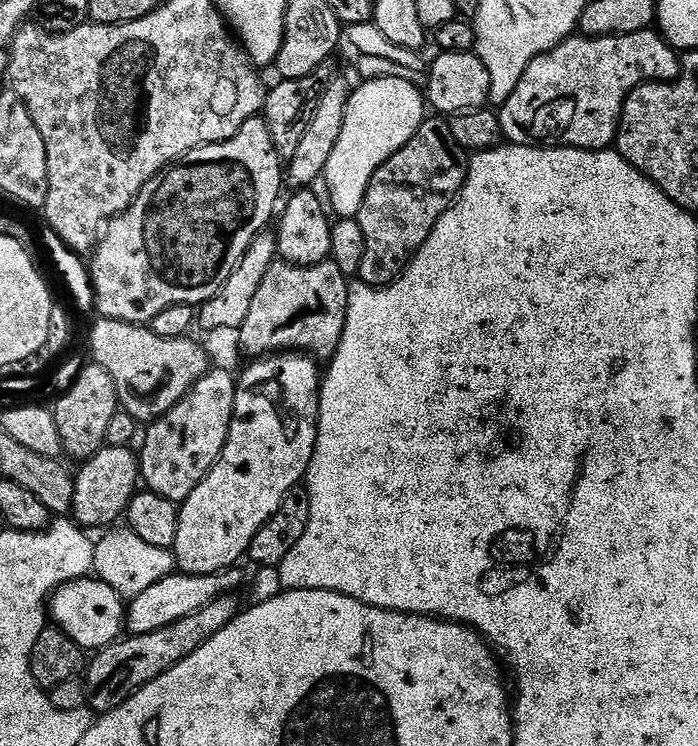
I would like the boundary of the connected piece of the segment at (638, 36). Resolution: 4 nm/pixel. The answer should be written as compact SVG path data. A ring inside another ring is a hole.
M659 31L635 32L625 36L586 36L573 34L557 48L534 58L522 74L522 82L514 86L514 94L499 105L500 130L509 145L563 146L608 150L613 147L620 115L628 95L639 84L667 82L680 74L681 53L673 48Z

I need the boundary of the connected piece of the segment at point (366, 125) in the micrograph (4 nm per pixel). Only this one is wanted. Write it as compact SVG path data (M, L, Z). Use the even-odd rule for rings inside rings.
M392 74L396 76L380 76L377 80L368 80L365 84L360 84L357 88L351 89L346 105L346 122L342 122L342 135L339 136L338 142L334 146L334 154L330 154L330 162L326 162L326 170L324 171L323 180L326 186L330 186L330 202L332 203L332 212L340 218L356 218L359 217L362 210L362 198L366 198L366 190L370 186L370 178L374 178L374 174L384 163L398 150L402 150L402 146L406 146L406 142L410 142L410 138L414 138L414 134L420 128L421 122L426 118L426 96L423 91L420 92L411 84L408 79L400 74Z

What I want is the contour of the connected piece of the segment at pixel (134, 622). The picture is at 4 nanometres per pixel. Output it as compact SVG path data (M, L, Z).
M233 566L224 572L214 574L202 574L201 576L186 576L173 574L162 578L162 582L154 582L154 586L148 587L142 594L131 597L126 608L126 628L133 636L142 634L154 634L154 630L162 630L181 618L187 618L202 606L210 606L220 596L235 593L236 587L243 582L244 576L239 567Z

